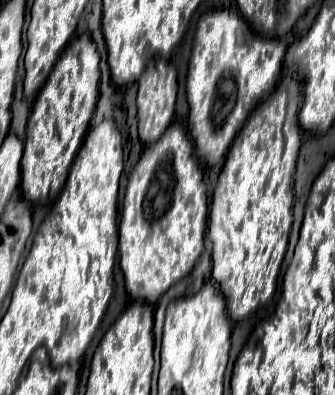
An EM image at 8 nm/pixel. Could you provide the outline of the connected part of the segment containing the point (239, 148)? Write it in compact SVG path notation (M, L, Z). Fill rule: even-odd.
M284 78L278 84L276 92L250 114L248 122L244 124L242 132L228 152L218 184L214 188L208 222L208 238L212 240L212 278L218 282L220 292L226 298L228 314L234 322L244 320L258 304L268 302L276 290L276 278L282 258L286 254L286 242L292 228L292 176L302 144L302 134L298 126L298 110L302 98L300 92L302 88L296 80Z

